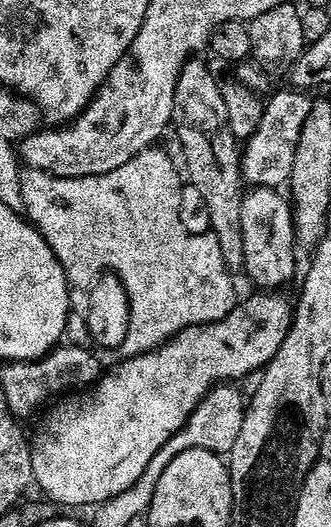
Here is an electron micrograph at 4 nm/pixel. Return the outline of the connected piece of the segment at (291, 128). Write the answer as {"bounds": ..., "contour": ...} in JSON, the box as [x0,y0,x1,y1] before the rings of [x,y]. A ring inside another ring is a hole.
{"bounds":[242,92,314,190],"contour":[[[275,92],[266,101],[264,123],[260,131],[256,131],[256,135],[245,142],[242,154],[242,176],[247,186],[276,190],[289,186],[292,167],[296,167],[296,153],[300,137],[304,135],[304,127],[312,115],[314,106],[314,101],[306,98],[309,96],[305,92],[289,92],[278,94]]]}

